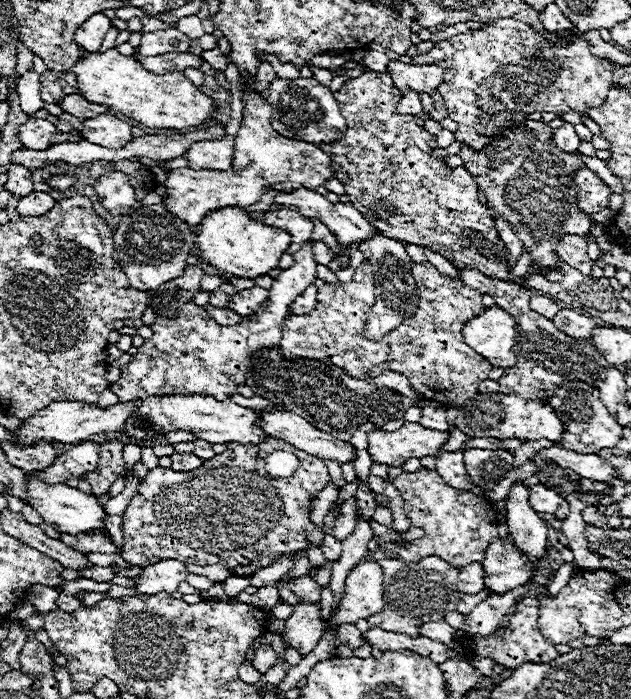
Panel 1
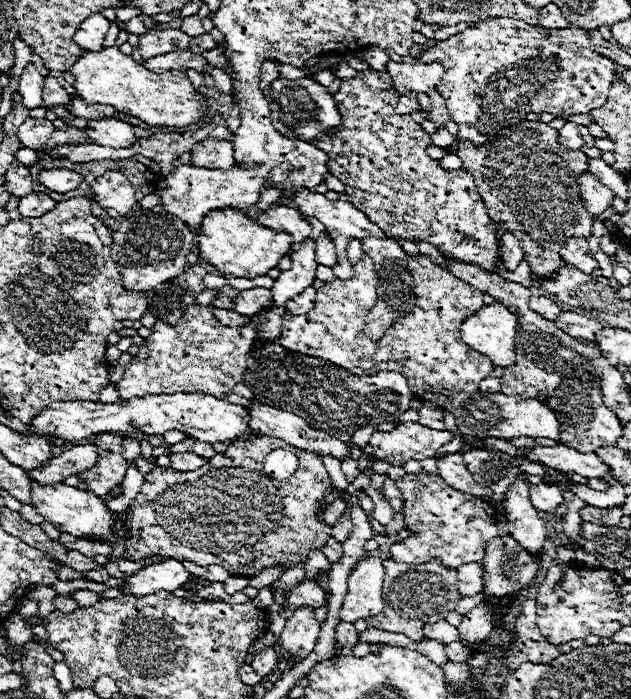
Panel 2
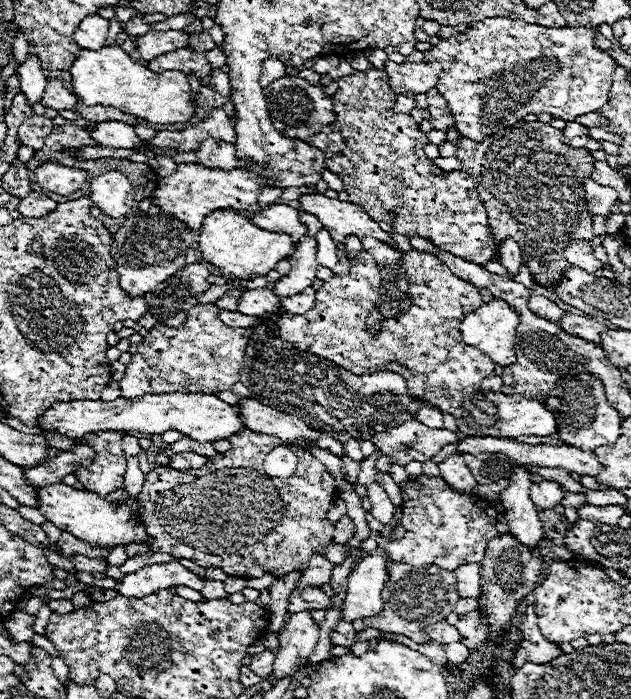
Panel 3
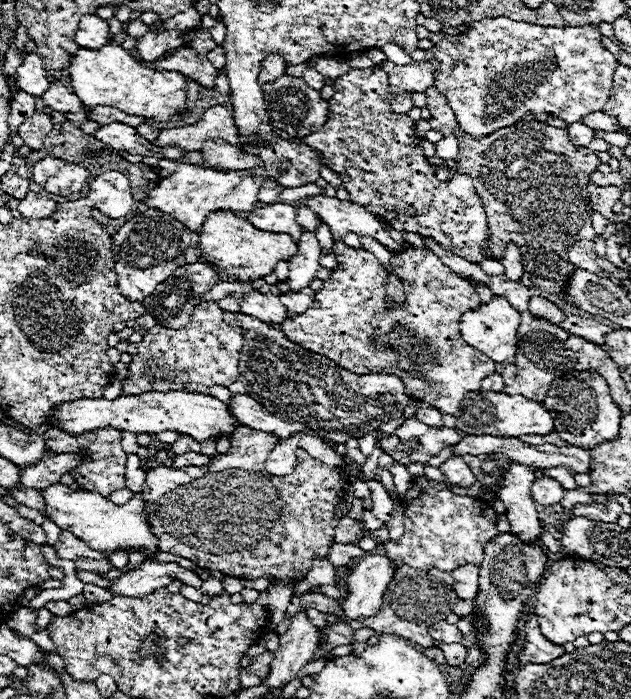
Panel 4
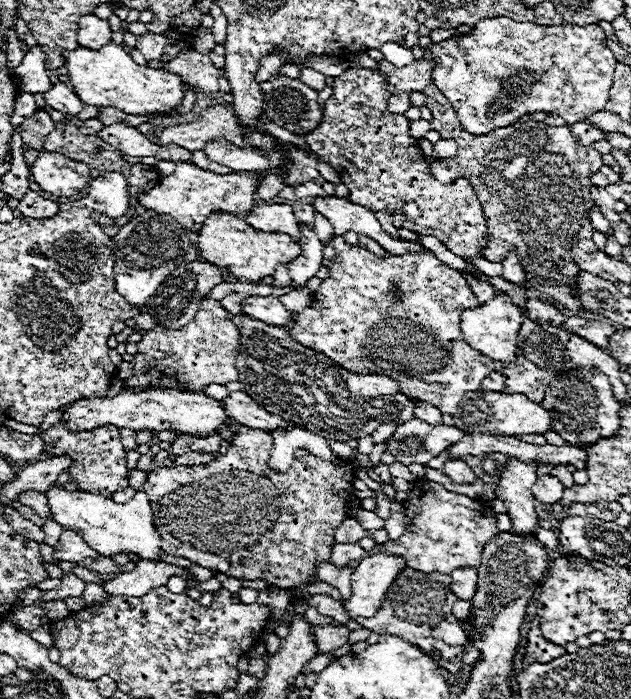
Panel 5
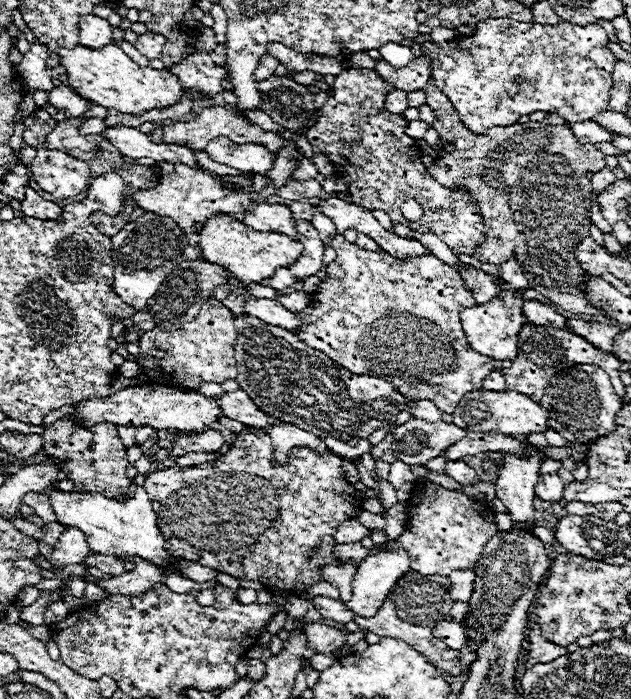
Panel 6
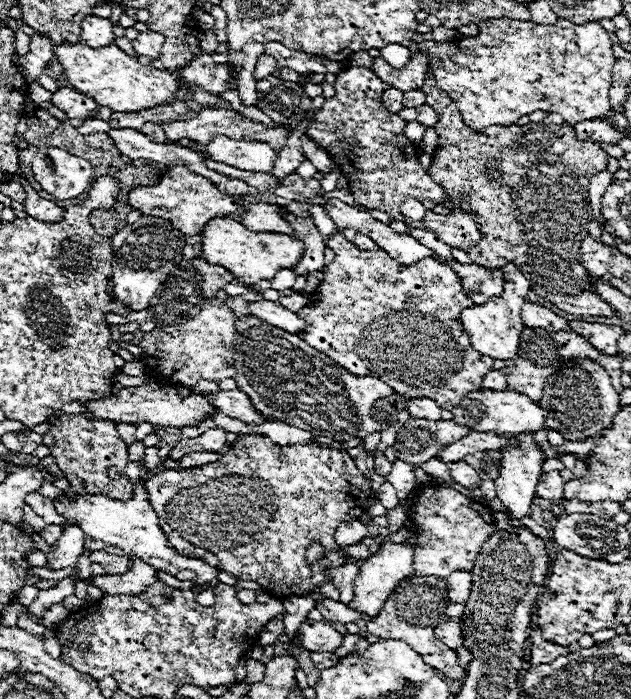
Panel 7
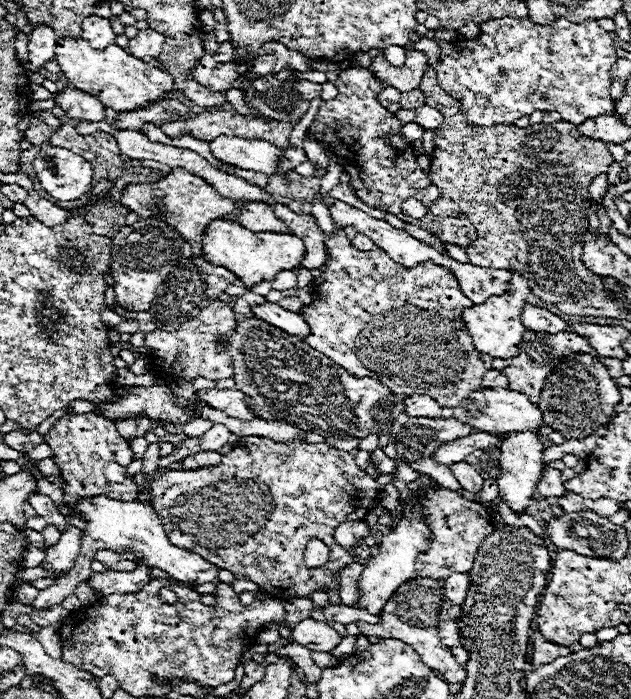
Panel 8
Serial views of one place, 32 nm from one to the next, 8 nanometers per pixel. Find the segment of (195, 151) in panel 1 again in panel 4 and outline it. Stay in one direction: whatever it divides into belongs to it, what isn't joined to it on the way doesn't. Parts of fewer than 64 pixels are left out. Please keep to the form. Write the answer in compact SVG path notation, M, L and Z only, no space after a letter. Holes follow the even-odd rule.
M208 140L204 142L202 150L202 160L210 166L218 166L224 170L248 170L254 166L262 166L262 162L256 156L242 154L238 146L232 146L224 140Z

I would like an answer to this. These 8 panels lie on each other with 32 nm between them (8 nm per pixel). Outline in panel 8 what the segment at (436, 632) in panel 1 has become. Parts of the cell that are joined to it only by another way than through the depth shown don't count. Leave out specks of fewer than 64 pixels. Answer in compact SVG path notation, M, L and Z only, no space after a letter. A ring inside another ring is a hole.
M446 620L438 624L438 638L440 642L444 642L448 648L452 646L460 646L460 634L458 634L458 624L454 620Z

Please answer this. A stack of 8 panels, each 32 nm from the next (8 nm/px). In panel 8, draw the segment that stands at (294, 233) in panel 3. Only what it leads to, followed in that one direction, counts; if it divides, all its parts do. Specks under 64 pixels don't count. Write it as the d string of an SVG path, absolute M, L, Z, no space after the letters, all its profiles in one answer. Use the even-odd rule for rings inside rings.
M246 202L240 208L238 222L252 232L288 232L288 226L274 216L272 206L264 202Z

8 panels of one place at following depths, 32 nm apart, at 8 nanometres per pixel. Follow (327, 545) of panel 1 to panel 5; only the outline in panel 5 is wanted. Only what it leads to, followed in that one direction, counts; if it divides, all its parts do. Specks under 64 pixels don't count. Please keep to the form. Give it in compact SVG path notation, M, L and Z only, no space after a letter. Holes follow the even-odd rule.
M358 543L354 544L334 544L332 546L332 556L330 556L330 562L334 566L346 566L350 560L362 560L368 552L362 550Z

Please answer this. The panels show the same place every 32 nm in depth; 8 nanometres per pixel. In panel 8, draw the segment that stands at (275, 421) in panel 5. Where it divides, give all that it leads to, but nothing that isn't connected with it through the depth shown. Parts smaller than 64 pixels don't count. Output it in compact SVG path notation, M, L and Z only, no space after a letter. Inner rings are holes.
M200 390L200 392L196 392L196 396L206 400L208 406L212 406L232 418L240 418L240 420L256 418L252 414L252 410L248 408L244 394L240 390Z

